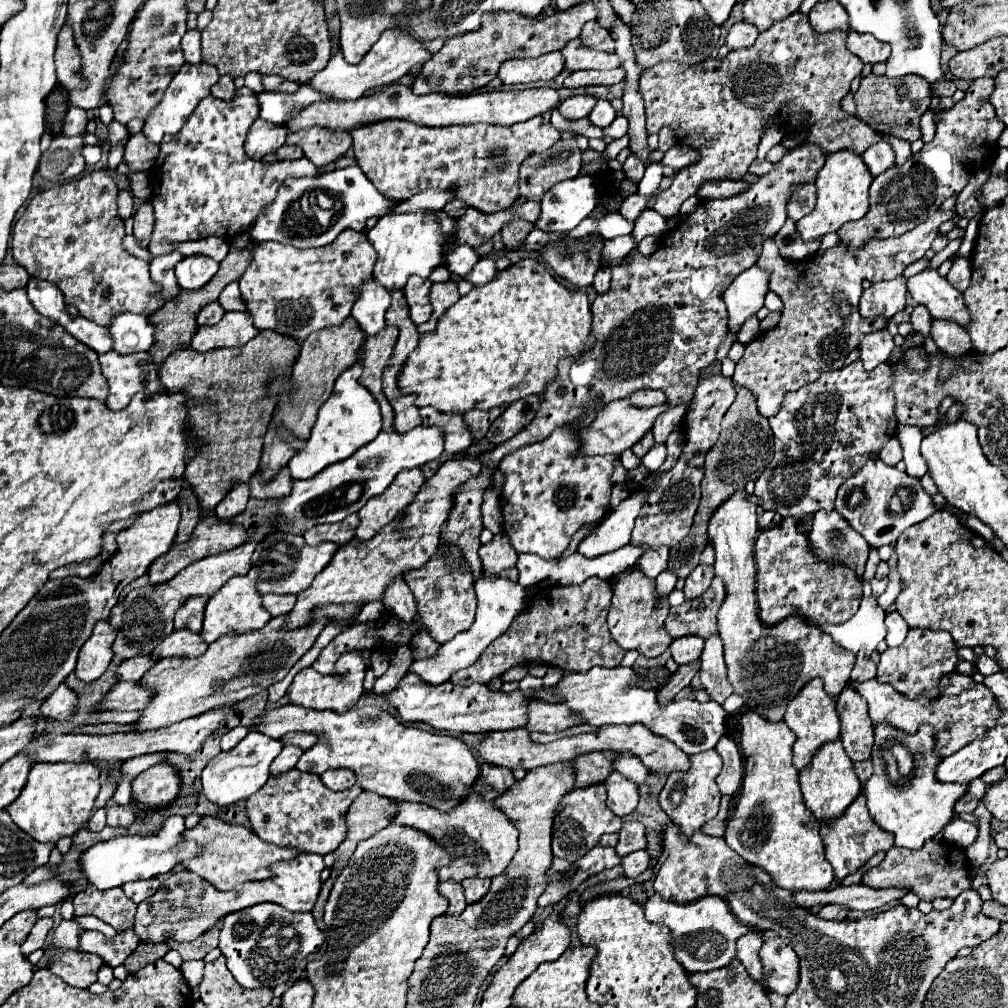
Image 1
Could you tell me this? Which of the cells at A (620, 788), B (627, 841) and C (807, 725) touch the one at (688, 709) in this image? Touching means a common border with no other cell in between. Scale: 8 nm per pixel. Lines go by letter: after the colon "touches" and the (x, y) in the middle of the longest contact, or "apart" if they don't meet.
A: apart
B: apart
C: apart

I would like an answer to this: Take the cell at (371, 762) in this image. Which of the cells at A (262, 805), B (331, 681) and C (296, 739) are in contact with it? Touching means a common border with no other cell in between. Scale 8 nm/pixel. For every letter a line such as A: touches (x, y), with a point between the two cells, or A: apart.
A: touches (307, 771)
B: touches (321, 709)
C: touches (301, 731)

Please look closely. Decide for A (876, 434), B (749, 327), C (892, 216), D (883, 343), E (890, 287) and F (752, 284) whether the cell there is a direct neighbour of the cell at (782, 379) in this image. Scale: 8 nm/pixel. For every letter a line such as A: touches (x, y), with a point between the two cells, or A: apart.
A: touches (801, 387)
B: touches (753, 339)
C: touches (885, 237)
D: touches (870, 333)
E: touches (866, 316)
F: touches (767, 274)

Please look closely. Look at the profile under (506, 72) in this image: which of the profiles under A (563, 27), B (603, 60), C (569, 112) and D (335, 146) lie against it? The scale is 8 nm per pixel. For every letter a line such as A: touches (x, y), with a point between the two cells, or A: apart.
A: touches (524, 58)
B: touches (563, 58)
C: apart
D: apart

